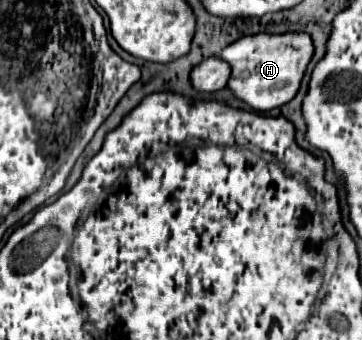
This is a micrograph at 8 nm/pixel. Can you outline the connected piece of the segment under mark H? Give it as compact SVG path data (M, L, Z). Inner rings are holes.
M288 32L288 34L254 34L244 36L222 50L220 58L232 66L232 78L228 80L228 88L236 94L236 98L244 100L254 110L266 112L290 102L300 90L302 76L306 66L314 56L314 44L310 34Z

